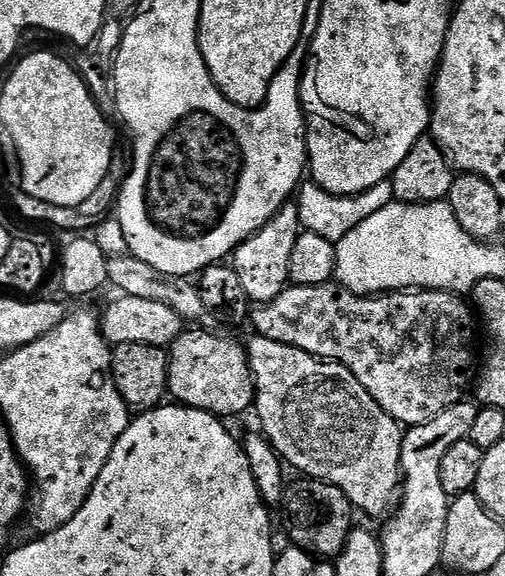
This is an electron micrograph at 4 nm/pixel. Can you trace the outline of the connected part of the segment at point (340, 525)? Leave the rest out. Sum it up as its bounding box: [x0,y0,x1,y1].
[284,479,354,559]

